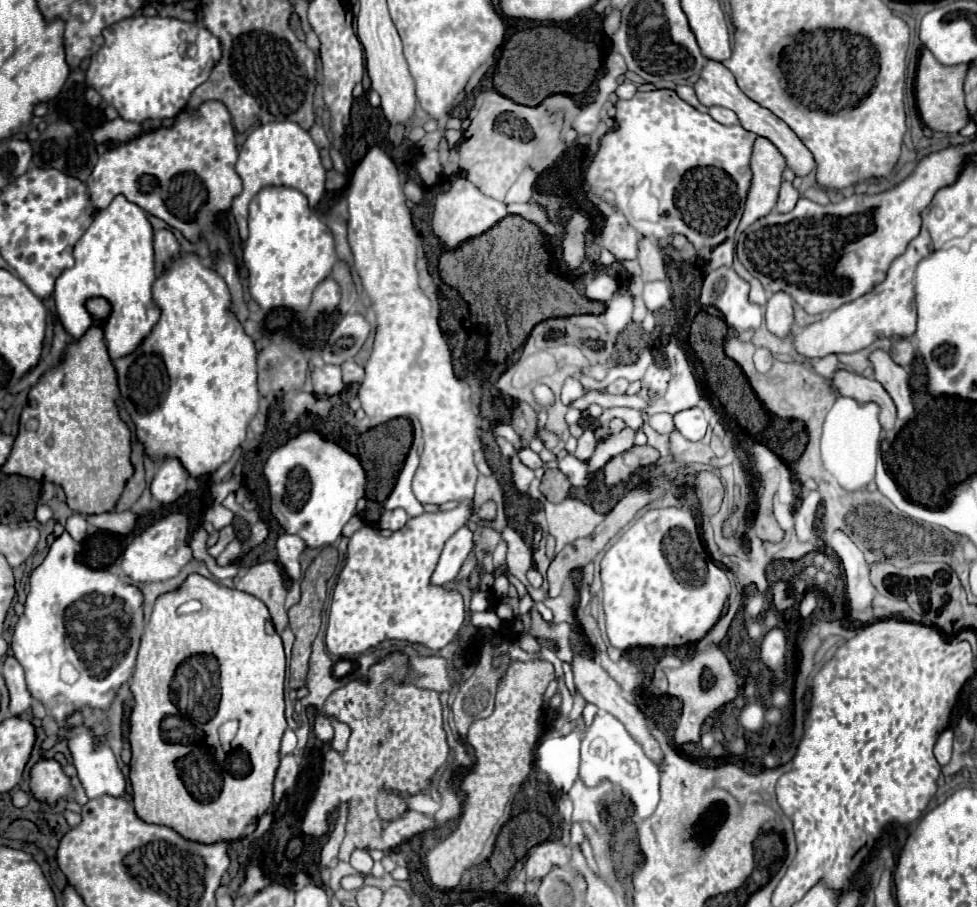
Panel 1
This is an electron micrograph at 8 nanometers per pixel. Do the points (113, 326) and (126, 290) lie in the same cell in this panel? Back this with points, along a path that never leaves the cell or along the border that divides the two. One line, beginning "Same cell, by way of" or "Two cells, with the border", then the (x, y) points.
Same cell, by way of (120, 301)

